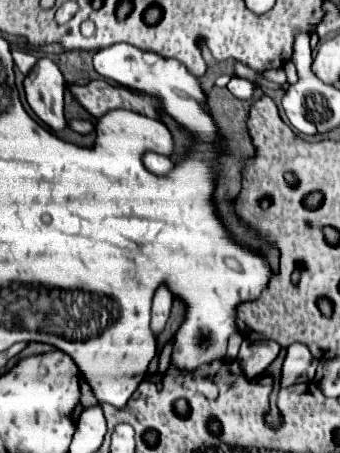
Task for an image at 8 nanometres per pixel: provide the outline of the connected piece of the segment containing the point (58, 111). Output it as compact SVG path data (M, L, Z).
M41 58L23 84L31 110L53 132L63 130L67 126L63 116L65 80L57 64L49 58Z

